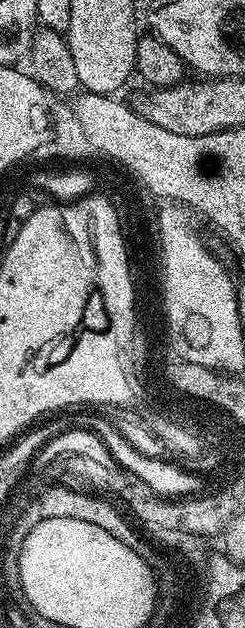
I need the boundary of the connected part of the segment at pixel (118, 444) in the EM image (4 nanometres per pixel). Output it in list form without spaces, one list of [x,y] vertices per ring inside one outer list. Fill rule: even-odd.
[[[77,413],[69,417],[56,416],[47,421],[47,430],[51,430],[51,439],[59,434],[64,434],[71,429],[83,429],[95,434],[104,444],[115,462],[126,471],[131,472],[137,479],[141,479],[143,483],[153,490],[160,497],[180,499],[190,495],[198,494],[203,485],[202,476],[196,472],[187,470],[184,466],[176,462],[169,462],[164,458],[149,458],[143,455],[141,451],[137,451],[127,439],[119,432],[115,424],[111,422],[108,416],[95,415],[93,413]]]

